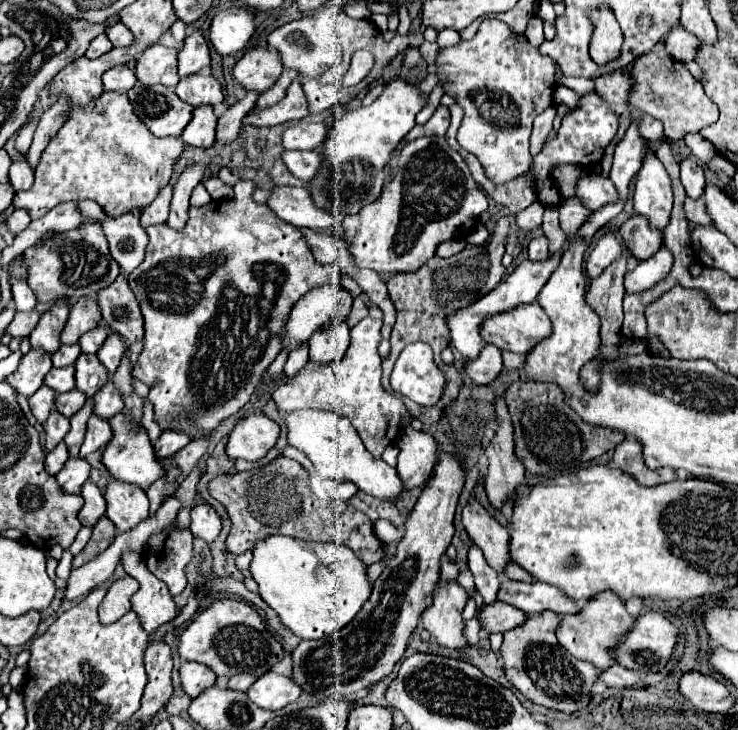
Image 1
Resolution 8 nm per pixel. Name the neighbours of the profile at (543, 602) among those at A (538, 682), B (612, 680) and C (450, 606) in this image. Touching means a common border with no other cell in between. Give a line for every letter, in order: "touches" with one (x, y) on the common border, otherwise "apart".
A: touches (543, 610)
B: apart
C: apart

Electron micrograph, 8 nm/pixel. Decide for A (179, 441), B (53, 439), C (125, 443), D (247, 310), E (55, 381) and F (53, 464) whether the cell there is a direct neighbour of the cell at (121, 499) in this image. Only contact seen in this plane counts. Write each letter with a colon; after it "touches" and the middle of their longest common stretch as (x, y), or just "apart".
A: apart
B: apart
C: touches (128, 483)
D: touches (148, 503)
E: apart
F: apart

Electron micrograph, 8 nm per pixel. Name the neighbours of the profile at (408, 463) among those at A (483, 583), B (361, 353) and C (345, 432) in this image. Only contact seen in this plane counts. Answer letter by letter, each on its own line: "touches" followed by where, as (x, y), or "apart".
A: apart
B: touches (400, 432)
C: touches (400, 479)

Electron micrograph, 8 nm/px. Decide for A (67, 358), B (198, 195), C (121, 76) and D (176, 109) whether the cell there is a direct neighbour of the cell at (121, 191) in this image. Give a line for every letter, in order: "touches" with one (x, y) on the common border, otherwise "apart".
A: apart
B: apart
C: touches (115, 91)
D: touches (145, 123)

